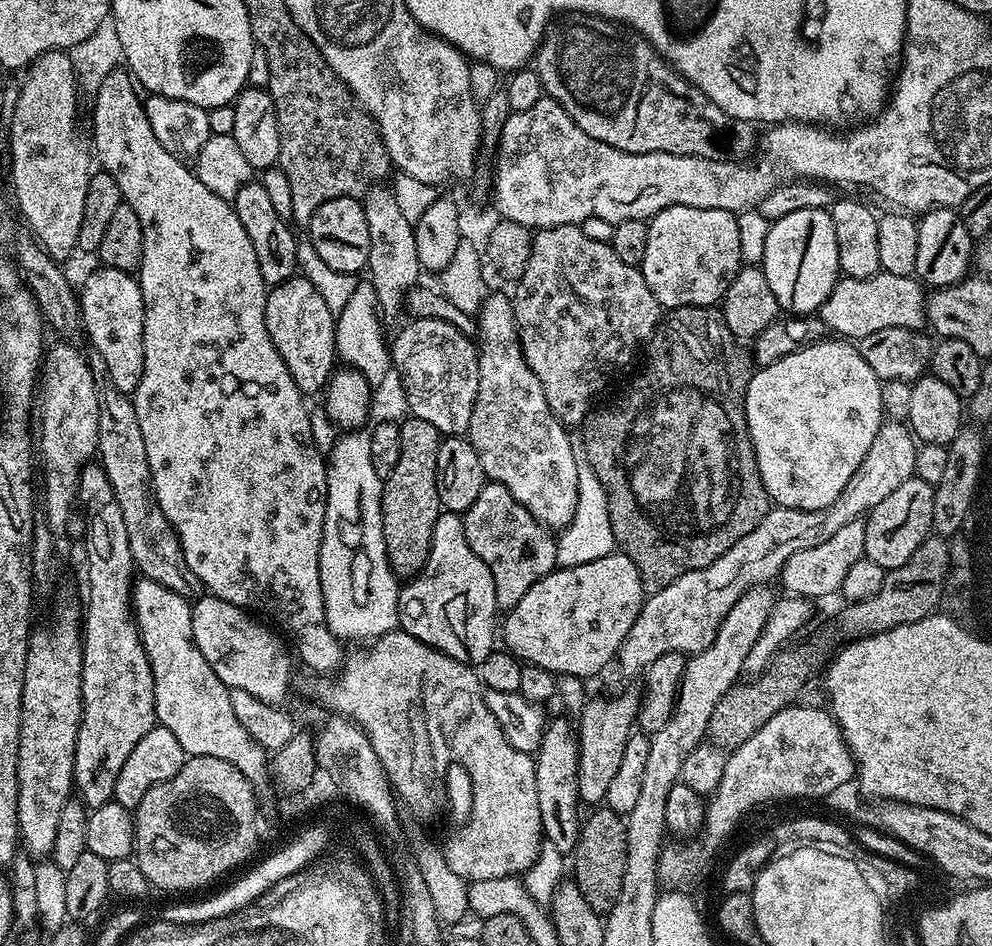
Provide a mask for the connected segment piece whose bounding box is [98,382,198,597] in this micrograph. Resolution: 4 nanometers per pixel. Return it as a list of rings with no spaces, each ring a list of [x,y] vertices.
[[[101,383],[99,389],[98,463],[106,470],[118,506],[122,506],[126,535],[130,538],[130,554],[139,575],[166,586],[166,590],[174,590],[174,594],[191,597],[192,587],[197,587],[198,581],[186,566],[186,558],[180,552],[180,539],[170,526],[166,514],[162,514],[156,493],[152,491],[150,462],[146,458],[146,442],[142,442],[136,407],[133,406],[129,393],[120,392],[110,383]]]

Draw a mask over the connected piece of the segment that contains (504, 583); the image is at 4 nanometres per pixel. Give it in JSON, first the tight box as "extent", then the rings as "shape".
{"extent":[463,483,557,610],"shape":[[[485,483],[482,494],[474,498],[474,506],[463,513],[466,542],[470,542],[470,550],[486,562],[490,574],[494,578],[494,594],[496,606],[500,610],[509,610],[521,602],[522,596],[543,576],[549,575],[557,567],[556,540],[553,533],[539,524],[506,490],[506,486]]]}

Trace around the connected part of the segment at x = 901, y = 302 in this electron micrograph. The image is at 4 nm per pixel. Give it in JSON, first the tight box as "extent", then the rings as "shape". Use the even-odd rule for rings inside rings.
{"extent":[818,270,926,342],"shape":[[[883,270],[865,280],[844,276],[836,281],[834,290],[830,290],[830,296],[822,302],[818,315],[822,322],[826,322],[829,333],[849,342],[858,342],[877,330],[920,330],[926,324],[926,292],[919,279]]]}

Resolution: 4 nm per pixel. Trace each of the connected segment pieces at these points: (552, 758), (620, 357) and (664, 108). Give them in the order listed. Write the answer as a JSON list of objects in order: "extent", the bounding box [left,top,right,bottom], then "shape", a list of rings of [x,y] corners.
[{"extent":[534,720,582,854],"shape":[[[568,720],[547,721],[544,737],[534,753],[536,761],[536,785],[538,786],[538,810],[540,811],[540,821],[544,827],[544,840],[554,845],[561,854],[572,854],[576,843],[579,840],[580,827],[582,825],[582,813],[576,809],[578,805],[578,776],[576,772],[580,768],[580,746],[578,732]]]},{"extent":[511,224,662,430],"shape":[[[574,224],[541,228],[533,235],[530,262],[526,262],[526,270],[520,275],[515,288],[516,296],[513,295],[511,297],[512,309],[514,310],[516,326],[520,333],[520,346],[524,350],[526,362],[530,366],[530,370],[534,370],[538,382],[542,382],[542,394],[546,394],[546,402],[550,402],[552,413],[560,419],[560,423],[565,428],[569,430],[575,429],[575,424],[576,427],[583,425],[584,421],[588,419],[593,411],[594,405],[592,403],[595,402],[596,395],[611,382],[612,375],[619,368],[626,367],[635,358],[640,344],[642,348],[642,346],[651,341],[662,319],[662,306],[658,302],[658,298],[654,298],[650,286],[646,286],[646,278],[639,268],[626,266],[626,262],[622,262],[622,258],[618,258],[618,254],[614,254],[611,243],[603,244],[602,242],[594,242],[594,238],[586,238],[586,234],[582,234],[580,227]]]},{"extent":[534,12,758,162],"shape":[[[570,12],[555,17],[548,27],[544,29],[544,38],[541,40],[539,48],[536,49],[534,67],[536,73],[542,78],[542,86],[547,99],[559,102],[566,110],[566,114],[570,114],[574,118],[574,122],[578,126],[582,126],[582,130],[586,130],[586,134],[590,134],[590,138],[594,138],[598,142],[606,142],[623,152],[629,152],[630,154],[654,154],[655,152],[661,152],[662,154],[686,154],[687,156],[701,156],[711,160],[731,158],[740,162],[753,155],[752,147],[755,144],[757,147],[758,132],[756,136],[755,130],[752,129],[755,127],[749,121],[733,120],[713,100],[706,98],[706,94],[702,94],[702,90],[695,88],[685,76],[681,76],[679,72],[675,71],[668,61],[662,59],[652,49],[651,44],[647,40],[637,36],[631,28],[618,24],[614,20],[603,20],[600,16],[587,12]]]}]

